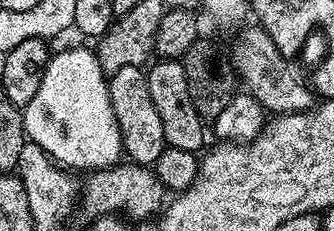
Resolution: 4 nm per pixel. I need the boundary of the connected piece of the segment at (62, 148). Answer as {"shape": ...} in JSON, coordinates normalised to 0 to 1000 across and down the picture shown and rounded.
{"shape":[[[198,208],[153,238],[150,281],[120,355],[120,390],[108,390],[108,424],[72,459],[66,524],[78,550],[81,610],[120,632],[120,649],[144,662],[153,693],[201,732],[249,727],[249,749],[266,753],[332,727],[368,688],[359,545],[335,476],[323,316],[305,294],[302,255],[257,208]]]}

